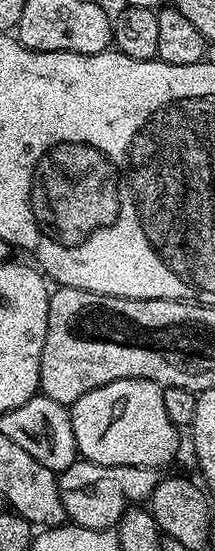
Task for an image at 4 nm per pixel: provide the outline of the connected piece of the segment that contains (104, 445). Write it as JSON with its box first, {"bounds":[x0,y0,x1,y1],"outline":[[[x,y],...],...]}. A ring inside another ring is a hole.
{"bounds":[70,380,182,469],"outline":[[[115,380],[82,394],[82,398],[70,405],[77,453],[83,459],[102,466],[163,469],[163,464],[168,464],[175,458],[182,436],[181,429],[174,422],[170,422],[170,414],[166,414],[163,397],[164,388],[152,380]]]}

